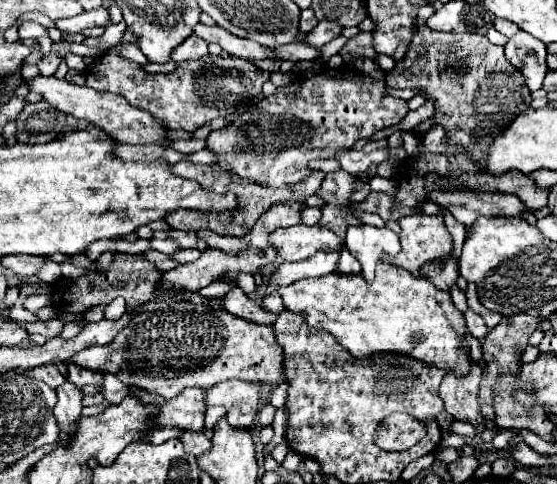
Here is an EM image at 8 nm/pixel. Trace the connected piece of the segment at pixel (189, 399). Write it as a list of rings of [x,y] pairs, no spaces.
[[[185,389],[179,397],[165,401],[163,397],[139,391],[139,395],[143,397],[145,403],[159,403],[159,427],[161,425],[175,425],[187,431],[199,431],[199,427],[203,427],[205,423],[205,393],[207,389]]]

